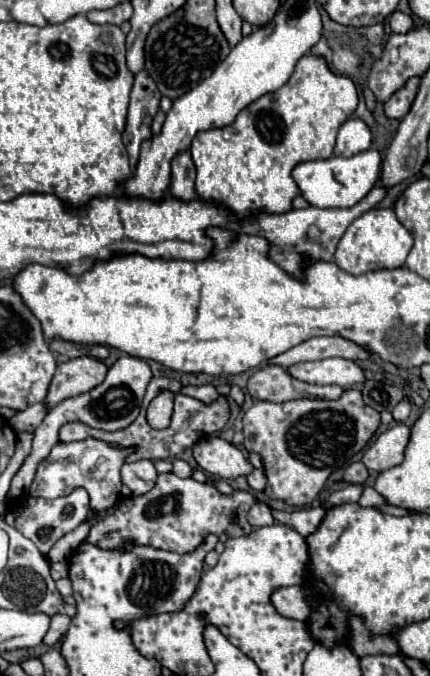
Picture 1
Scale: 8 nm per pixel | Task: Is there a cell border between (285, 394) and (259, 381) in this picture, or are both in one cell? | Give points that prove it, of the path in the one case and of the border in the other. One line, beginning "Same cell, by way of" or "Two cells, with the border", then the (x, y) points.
Same cell, by way of (272, 383)

